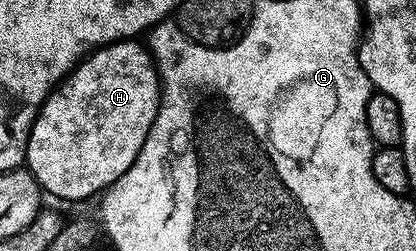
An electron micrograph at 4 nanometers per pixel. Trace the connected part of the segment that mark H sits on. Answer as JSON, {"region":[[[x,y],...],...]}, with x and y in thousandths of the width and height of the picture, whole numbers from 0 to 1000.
{"region":[[[327,155],[286,159],[276,175],[257,175],[250,191],[238,191],[231,207],[214,211],[120,367],[118,386],[111,390],[103,422],[89,446],[84,486],[70,522],[70,562],[65,566],[65,598],[60,602],[60,653],[65,657],[67,685],[87,709],[94,745],[115,769],[115,777],[120,765],[123,777],[139,781],[147,797],[204,797],[212,781],[224,777],[231,785],[236,773],[250,769],[252,753],[264,749],[296,693],[305,693],[315,645],[325,645],[334,598],[344,598],[344,566],[353,566],[353,534],[373,486],[377,442],[387,418],[387,315],[377,307],[377,267],[368,259],[368,223],[361,215],[356,187],[346,171],[329,171],[339,167],[332,167]]]}

